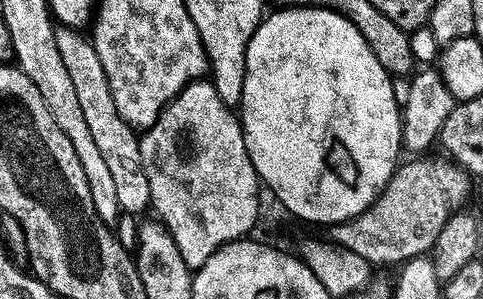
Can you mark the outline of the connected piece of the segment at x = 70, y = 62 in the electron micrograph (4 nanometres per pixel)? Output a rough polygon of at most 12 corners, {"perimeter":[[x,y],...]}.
{"perimeter":[[54,28],[120,212],[150,208],[138,134],[84,32]]}

